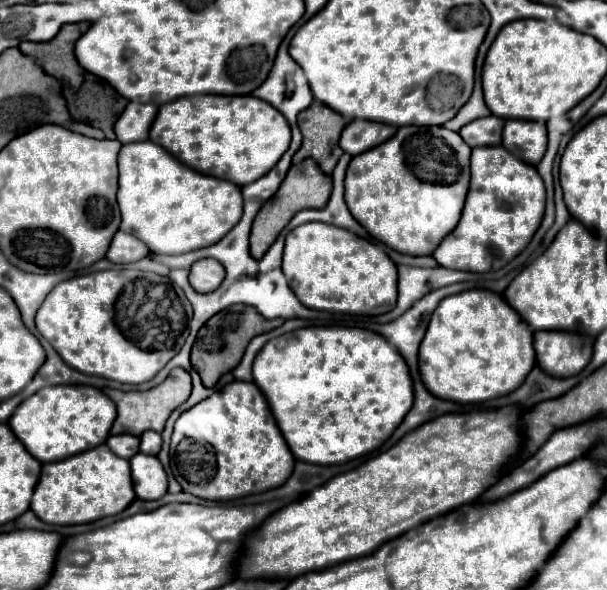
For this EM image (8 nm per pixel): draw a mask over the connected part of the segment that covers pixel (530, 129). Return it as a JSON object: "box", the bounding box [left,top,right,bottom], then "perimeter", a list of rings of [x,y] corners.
{"box":[503,120,547,164],"perimeter":[[[507,120],[503,128],[503,142],[513,156],[521,158],[523,162],[537,164],[547,146],[547,130],[545,122],[533,122],[533,120]]]}

